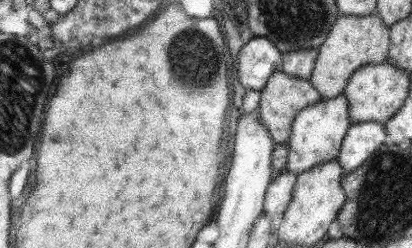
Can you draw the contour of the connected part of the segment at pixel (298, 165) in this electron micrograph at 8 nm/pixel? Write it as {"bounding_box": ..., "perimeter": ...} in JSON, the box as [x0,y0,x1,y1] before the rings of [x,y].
{"bounding_box":[285,94,351,174],"perimeter":[[[340,94],[331,100],[320,100],[317,104],[304,108],[294,117],[291,126],[290,139],[285,143],[287,149],[287,167],[289,174],[307,172],[314,165],[336,159],[339,148],[342,147],[343,136],[349,131],[351,125],[349,106],[346,99]]]}

